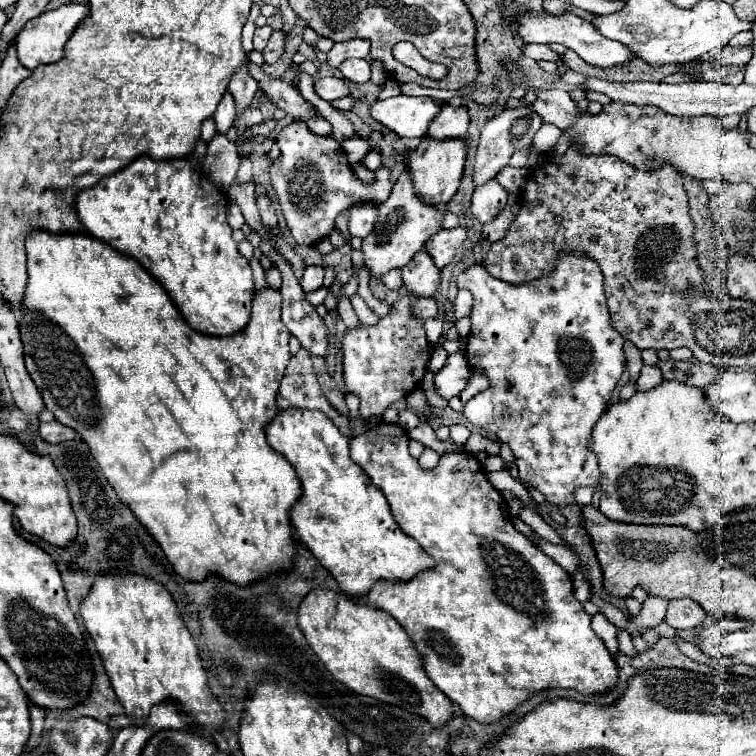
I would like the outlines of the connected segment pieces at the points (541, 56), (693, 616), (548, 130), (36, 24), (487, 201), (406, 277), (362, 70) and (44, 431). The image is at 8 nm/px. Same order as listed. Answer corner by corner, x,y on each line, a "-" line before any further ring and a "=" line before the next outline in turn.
527,44
525,54
533,60
551,60
551,62
561,62
561,54
553,52
547,44
=
677,598
677,600
669,602
665,620
675,630
683,630
683,628
693,628
693,626
701,624
705,616
707,616
707,612
697,602
691,602
689,598
683,598
683,600
=
543,124
543,126
539,128
539,132
535,134
535,138
533,138
533,150
535,150
537,154
543,154
543,152
551,150
551,148
557,144
559,134
561,134
561,130
559,130
557,126
=
65,4
65,6
59,6
57,10
43,12
37,18
33,18
31,22
27,22
27,26
23,26
23,30
19,32
19,38
17,38
19,62
25,68
35,70
39,64
51,64
51,62
61,60
65,42
71,38
71,34
75,32
79,22
83,18
87,18
87,14
89,14
87,4
=
491,178
491,182
485,182
483,186
475,188
471,212
481,224
491,222
505,208
507,198
507,190
503,190
503,186
499,186
499,182
=
419,250
415,258
403,268
403,284
409,292
419,296
433,296
439,288
439,268
427,256
427,250
=
347,58
347,62
343,62
341,66
339,66
339,70
341,70
341,74
347,78
347,80
351,80
353,84
363,84
363,82
367,82
369,80
369,74
371,74
371,70
369,70
369,62
367,60
363,60
363,58
=
51,420
51,422
41,422
39,436
43,440
51,442
51,444
59,444
59,442
65,442
65,440
75,440
77,432
73,428
69,428
69,426
63,426
57,420

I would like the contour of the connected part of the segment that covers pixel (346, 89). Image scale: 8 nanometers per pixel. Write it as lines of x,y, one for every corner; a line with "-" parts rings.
321,78
315,84
315,92
323,98
323,100
337,100
343,96
351,94
351,84
345,78

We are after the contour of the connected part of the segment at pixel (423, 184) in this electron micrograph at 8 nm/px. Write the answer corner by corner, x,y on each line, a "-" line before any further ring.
423,136
417,150
411,154
407,166
411,168
413,182
417,194
427,200
429,204
447,204
451,196
457,192
461,176
463,176
463,166
465,166
465,156
467,156
467,142
463,138
445,138
445,140
433,140

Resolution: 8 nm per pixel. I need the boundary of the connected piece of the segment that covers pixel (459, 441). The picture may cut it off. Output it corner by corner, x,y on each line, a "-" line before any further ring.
457,424
457,426
451,426
451,440
453,440
457,446
461,446
461,448
465,446
469,434
471,434
471,432
469,432
465,426
459,426
459,424

